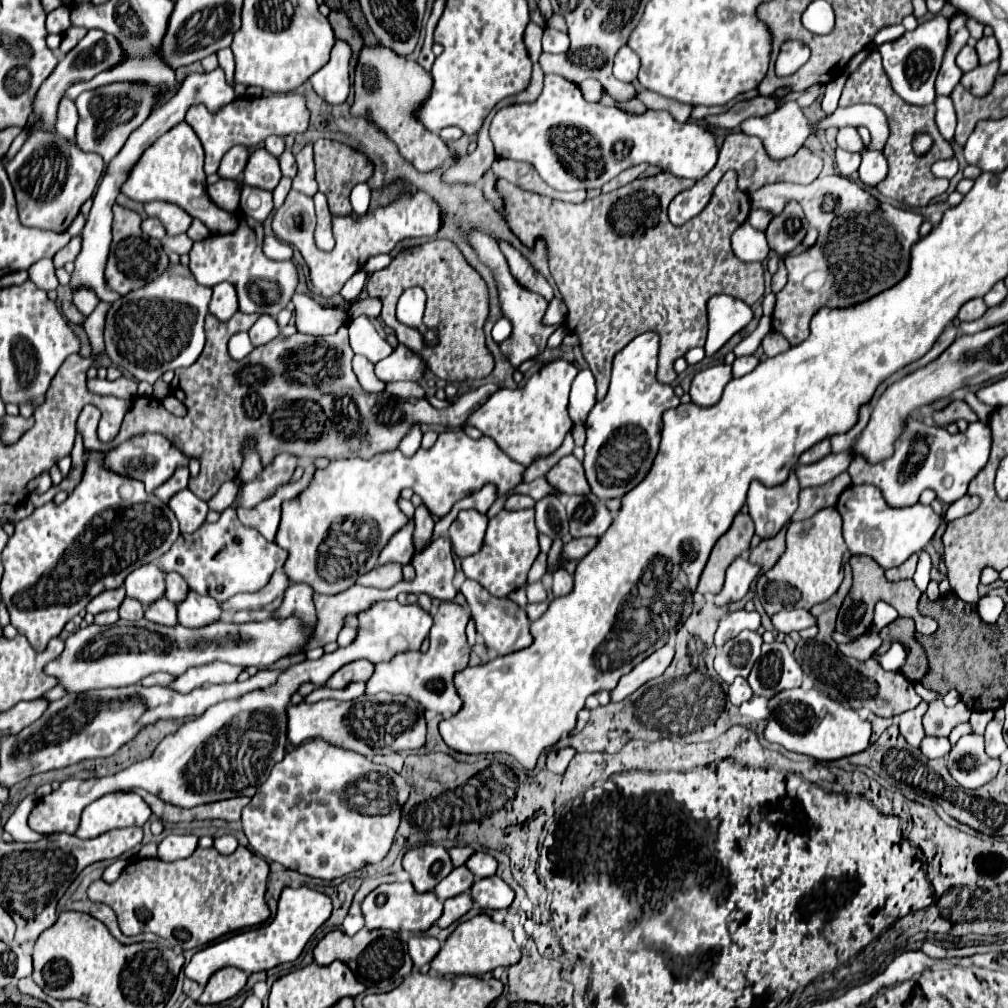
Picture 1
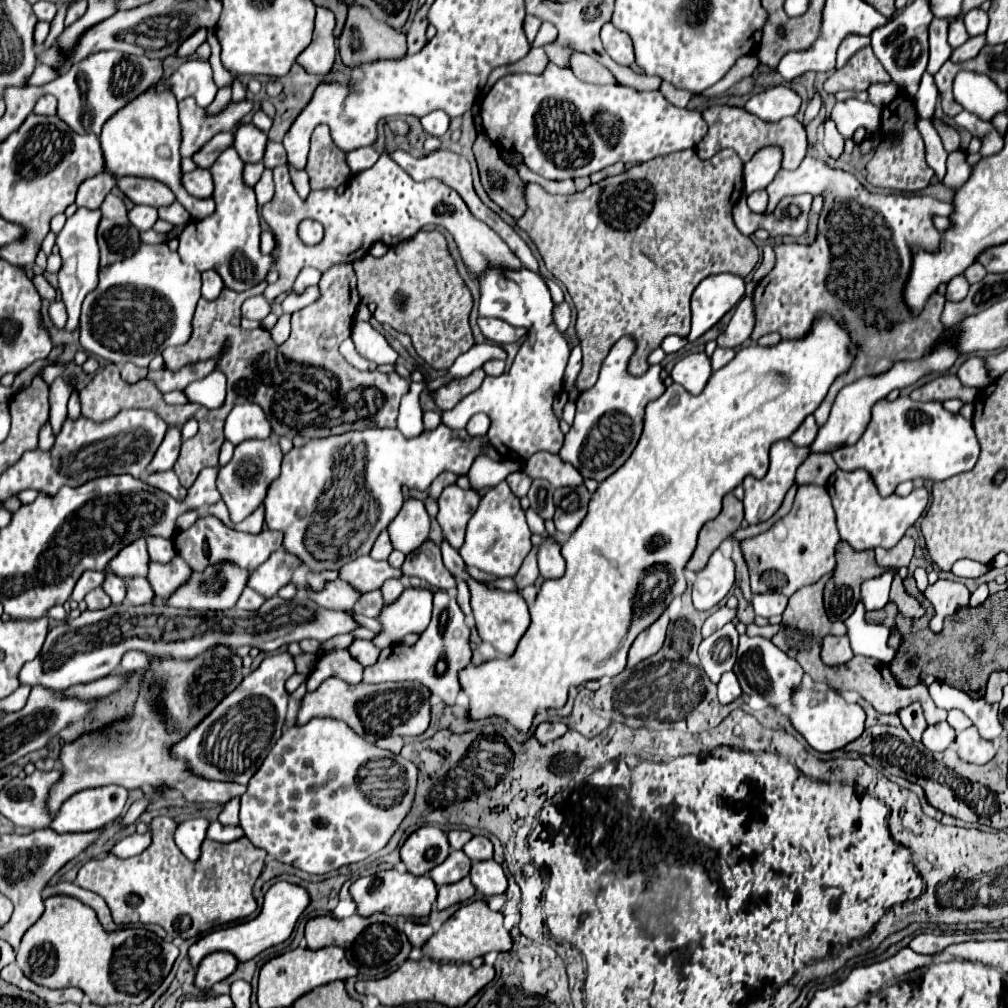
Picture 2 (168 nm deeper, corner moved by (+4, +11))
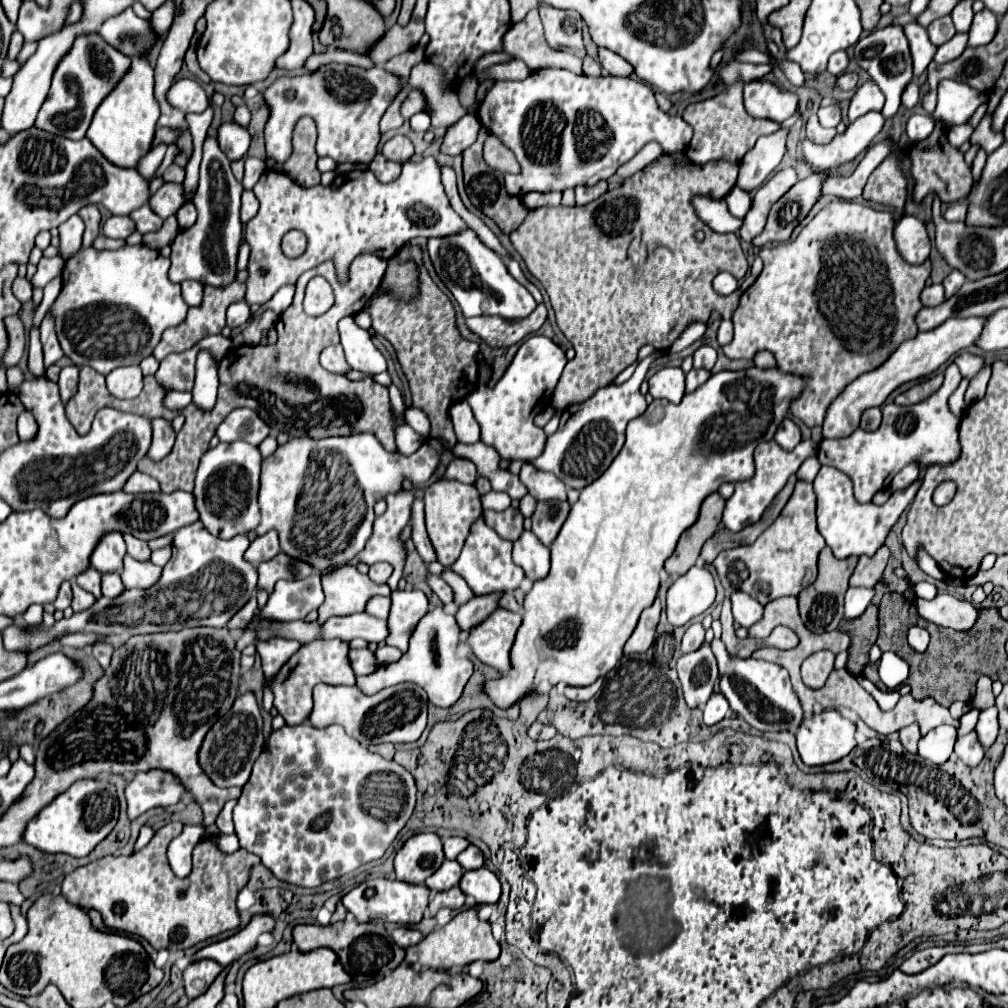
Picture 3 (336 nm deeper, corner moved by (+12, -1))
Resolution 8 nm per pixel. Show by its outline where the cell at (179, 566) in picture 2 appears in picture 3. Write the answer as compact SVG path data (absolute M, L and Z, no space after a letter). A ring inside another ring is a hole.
M132 556L124 558L124 570L122 570L122 582L126 588L138 588L148 590L148 586L154 586L160 580L162 568L152 562L138 562Z

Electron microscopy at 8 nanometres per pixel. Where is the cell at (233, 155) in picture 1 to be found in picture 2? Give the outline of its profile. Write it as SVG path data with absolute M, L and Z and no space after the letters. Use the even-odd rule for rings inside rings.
M218 132L214 134L194 156L192 160L196 162L198 168L208 168L220 154L220 150L224 150L224 146L232 146L232 132Z

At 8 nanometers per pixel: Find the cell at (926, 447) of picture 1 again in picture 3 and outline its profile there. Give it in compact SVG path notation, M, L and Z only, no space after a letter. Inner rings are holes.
M952 362L946 368L942 388L932 394L928 400L912 406L898 406L898 404L884 404L882 406L882 424L876 432L856 430L848 438L838 440L824 440L818 446L818 460L820 464L838 468L840 472L848 474L854 482L854 496L858 502L872 502L874 494L886 490L892 478L908 464L918 464L920 470L928 466L950 466L960 458L960 442L958 442L958 426L960 418L956 418L948 410L948 398L958 388L962 376L958 366Z

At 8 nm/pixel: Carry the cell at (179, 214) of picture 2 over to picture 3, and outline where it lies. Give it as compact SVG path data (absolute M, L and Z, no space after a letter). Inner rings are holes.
M142 206L142 208L134 210L130 216L132 216L132 220L136 222L138 232L142 232L142 234L156 232L156 230L160 230L162 224L164 224L164 220L162 220L150 206Z

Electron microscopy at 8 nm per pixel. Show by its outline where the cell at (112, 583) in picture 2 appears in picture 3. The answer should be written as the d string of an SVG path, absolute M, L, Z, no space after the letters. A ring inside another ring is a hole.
M88 568L86 572L82 572L78 578L76 578L76 584L88 592L92 592L96 598L102 598L100 594L100 572L96 572L94 568Z

